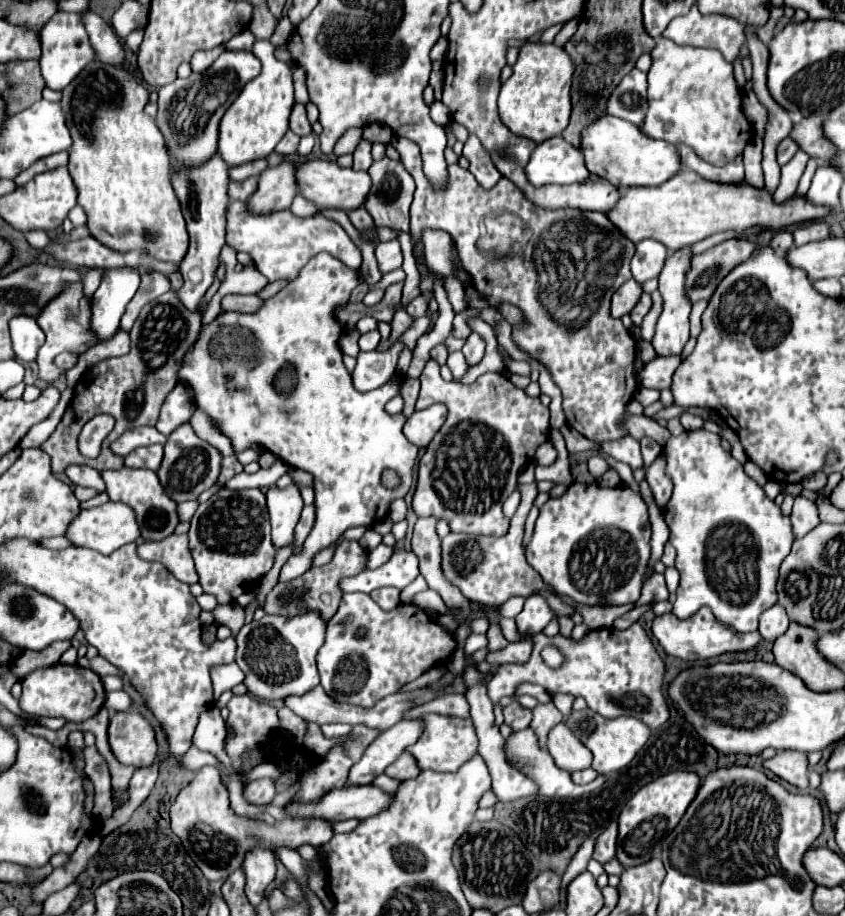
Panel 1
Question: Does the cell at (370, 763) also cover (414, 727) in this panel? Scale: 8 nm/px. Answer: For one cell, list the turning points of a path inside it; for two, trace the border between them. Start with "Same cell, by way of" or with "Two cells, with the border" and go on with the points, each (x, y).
Same cell, by way of (394, 750)

